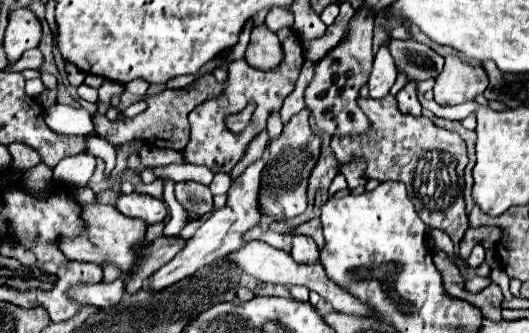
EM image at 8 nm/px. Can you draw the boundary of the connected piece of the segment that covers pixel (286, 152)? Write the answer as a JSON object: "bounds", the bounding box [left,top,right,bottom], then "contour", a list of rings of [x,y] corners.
{"bounds":[260,108,320,220],"contour":[[[304,108],[284,126],[278,140],[274,140],[268,148],[268,164],[262,172],[262,188],[260,188],[260,204],[266,216],[274,220],[284,220],[298,216],[306,210],[306,180],[310,170],[314,168],[320,152],[320,138],[312,134],[308,126],[308,110]]]}

